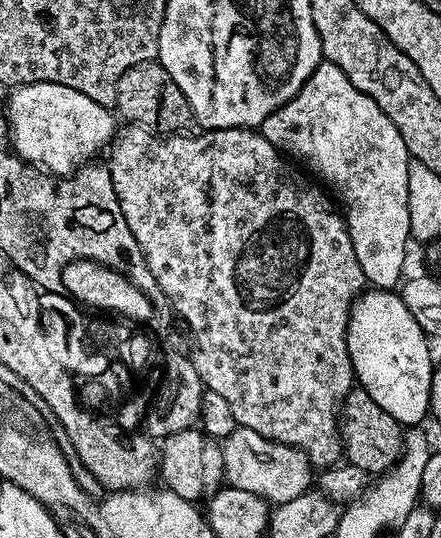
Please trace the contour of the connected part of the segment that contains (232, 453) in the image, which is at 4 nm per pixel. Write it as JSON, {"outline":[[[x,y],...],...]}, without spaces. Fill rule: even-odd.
{"outline":[[[236,427],[228,437],[222,438],[223,475],[232,489],[253,491],[253,495],[264,497],[269,503],[280,505],[297,499],[297,495],[308,492],[313,485],[311,460],[292,445],[277,443],[257,435],[257,431]]]}

